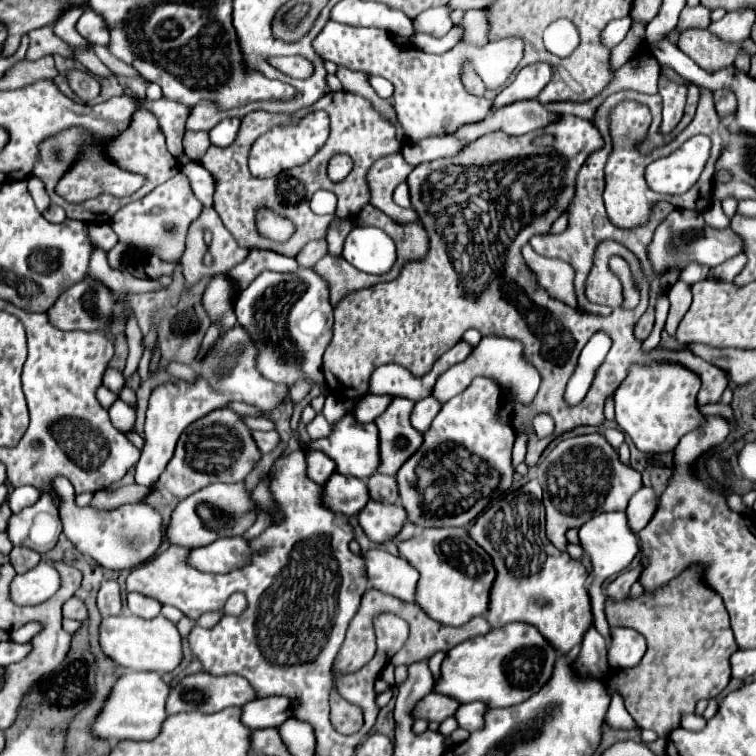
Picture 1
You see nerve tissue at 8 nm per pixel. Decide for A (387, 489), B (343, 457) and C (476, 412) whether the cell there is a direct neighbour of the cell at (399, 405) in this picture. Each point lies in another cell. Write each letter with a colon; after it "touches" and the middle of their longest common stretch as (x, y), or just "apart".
A: touches (386, 473)
B: touches (379, 444)
C: touches (413, 453)

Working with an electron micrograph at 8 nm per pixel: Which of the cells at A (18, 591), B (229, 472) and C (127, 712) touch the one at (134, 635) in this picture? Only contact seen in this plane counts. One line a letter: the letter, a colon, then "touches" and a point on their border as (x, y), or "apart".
A: apart
B: apart
C: touches (144, 670)

